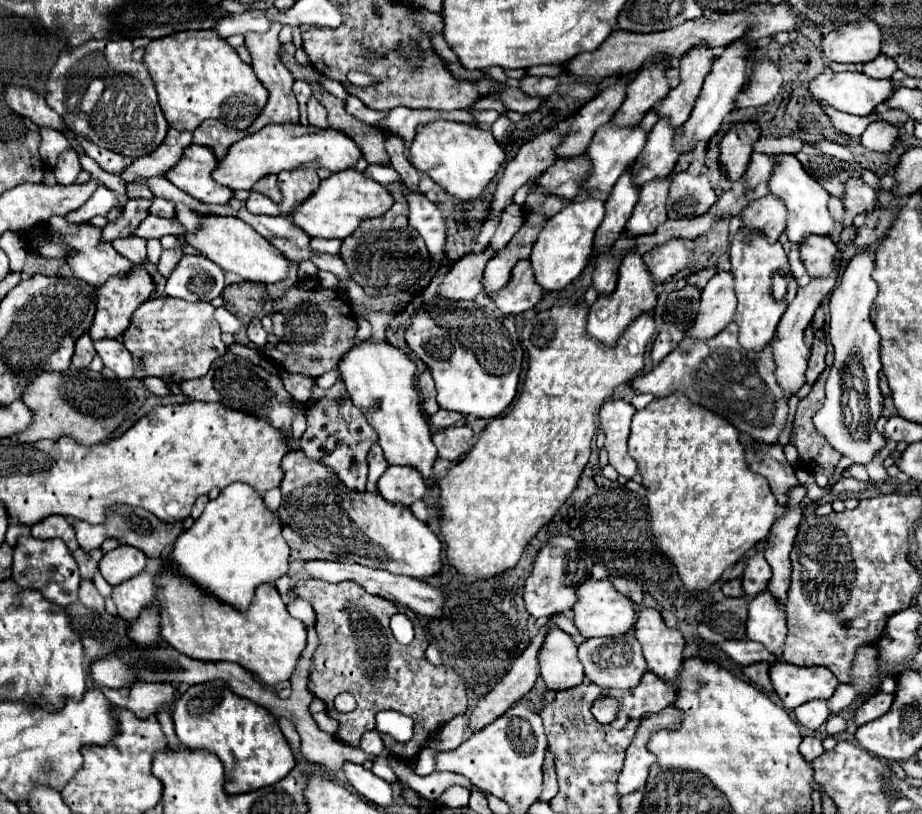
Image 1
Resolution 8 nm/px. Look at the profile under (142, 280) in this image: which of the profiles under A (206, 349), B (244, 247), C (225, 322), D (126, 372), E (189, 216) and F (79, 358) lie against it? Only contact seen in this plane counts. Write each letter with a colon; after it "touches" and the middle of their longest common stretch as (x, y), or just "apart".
A: touches (135, 310)
B: apart
C: apart
D: touches (105, 337)
E: apart
F: touches (90, 336)

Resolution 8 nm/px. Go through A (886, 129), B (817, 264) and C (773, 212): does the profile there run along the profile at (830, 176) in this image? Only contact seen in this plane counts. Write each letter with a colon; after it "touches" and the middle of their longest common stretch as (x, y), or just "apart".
A: apart
B: apart
C: apart

